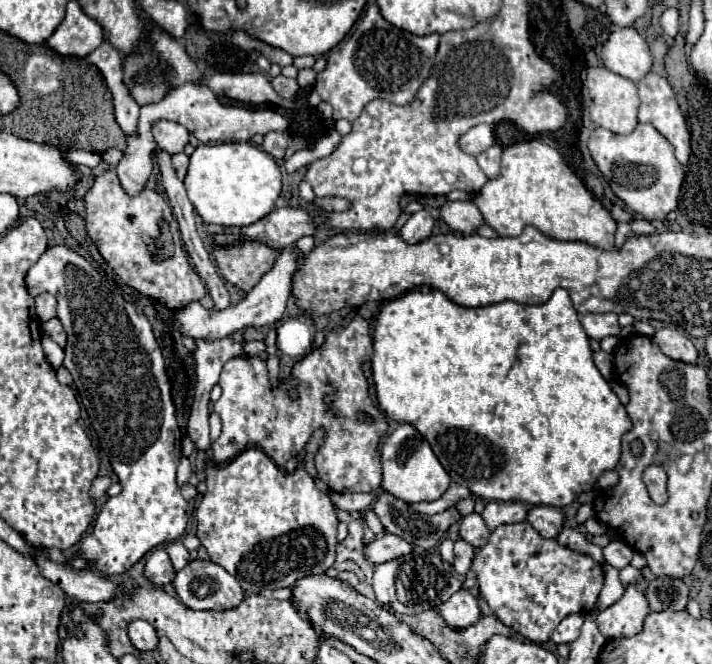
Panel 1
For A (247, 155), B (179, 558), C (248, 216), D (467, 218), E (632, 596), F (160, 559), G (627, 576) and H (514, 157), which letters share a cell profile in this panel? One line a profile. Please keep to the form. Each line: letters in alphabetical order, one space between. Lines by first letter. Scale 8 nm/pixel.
A C
B
D
E
F
G
H

